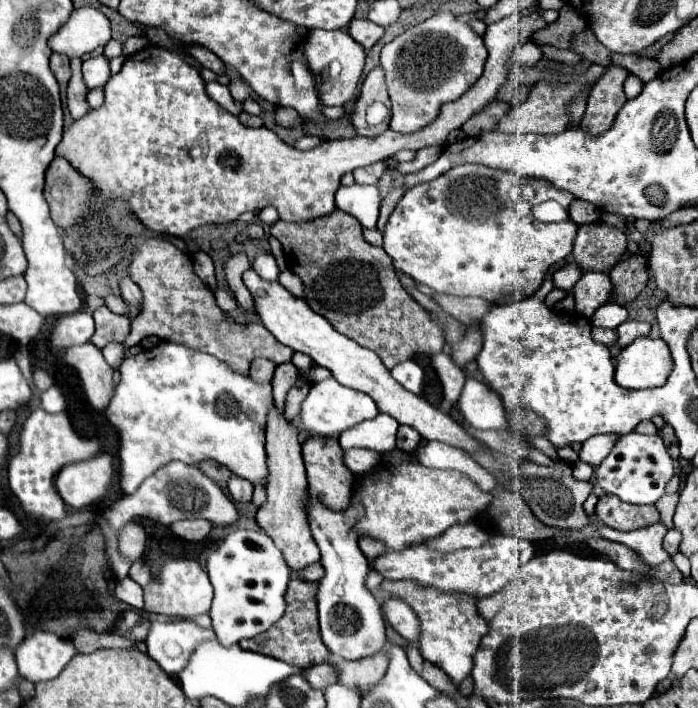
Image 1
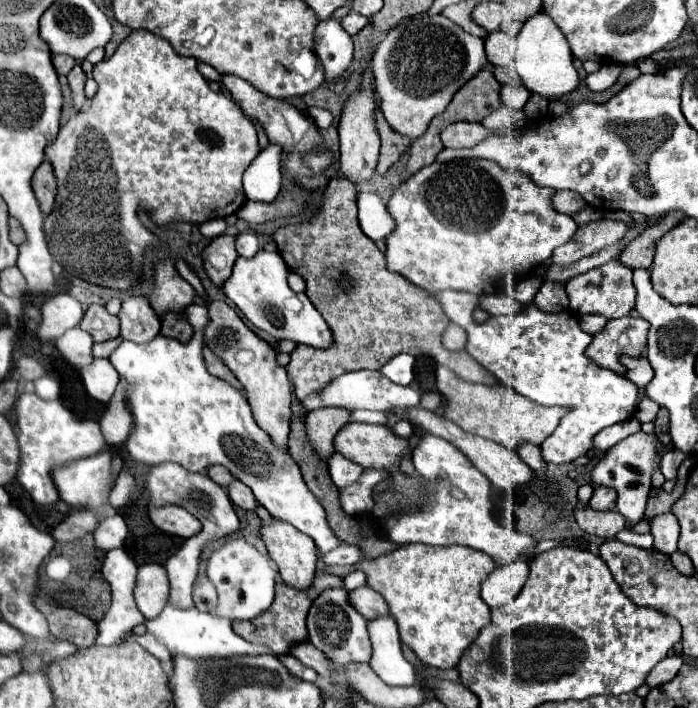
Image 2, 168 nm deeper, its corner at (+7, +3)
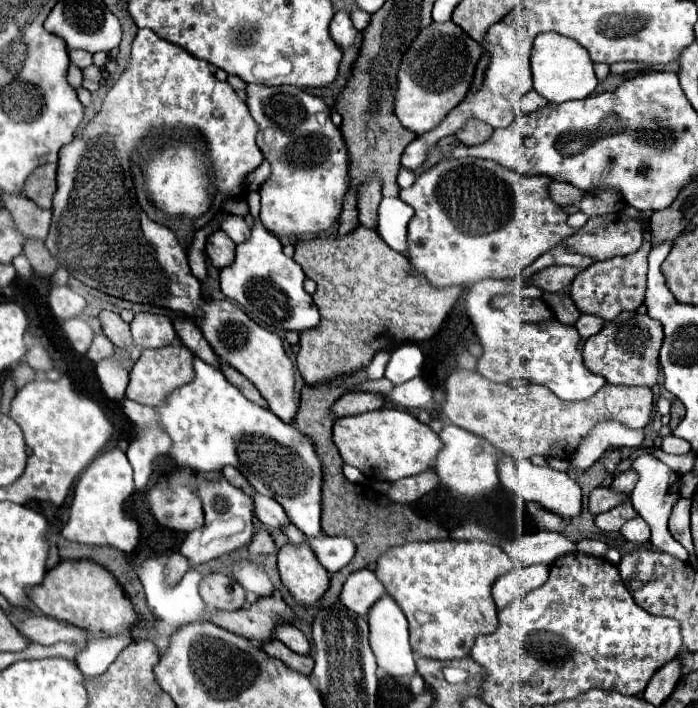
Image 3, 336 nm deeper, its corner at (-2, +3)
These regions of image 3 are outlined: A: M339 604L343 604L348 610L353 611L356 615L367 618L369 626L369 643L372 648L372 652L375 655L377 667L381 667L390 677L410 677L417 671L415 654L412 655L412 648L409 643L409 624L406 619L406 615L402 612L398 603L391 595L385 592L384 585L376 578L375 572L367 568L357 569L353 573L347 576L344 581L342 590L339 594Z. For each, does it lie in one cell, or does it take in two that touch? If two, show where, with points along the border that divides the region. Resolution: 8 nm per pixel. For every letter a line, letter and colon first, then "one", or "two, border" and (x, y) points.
A: two, border (384, 591), (383, 595), (367, 611), (366, 616)

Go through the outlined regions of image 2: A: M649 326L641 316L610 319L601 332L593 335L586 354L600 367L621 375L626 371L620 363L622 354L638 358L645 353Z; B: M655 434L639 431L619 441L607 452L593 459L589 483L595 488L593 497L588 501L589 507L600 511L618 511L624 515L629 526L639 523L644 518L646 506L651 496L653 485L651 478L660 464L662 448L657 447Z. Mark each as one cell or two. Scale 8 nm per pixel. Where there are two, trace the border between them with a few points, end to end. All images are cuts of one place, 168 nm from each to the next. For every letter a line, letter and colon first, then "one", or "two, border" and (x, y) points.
A: one
B: two, border (595, 488), (601, 485), (609, 486), (616, 495), (616, 509)

